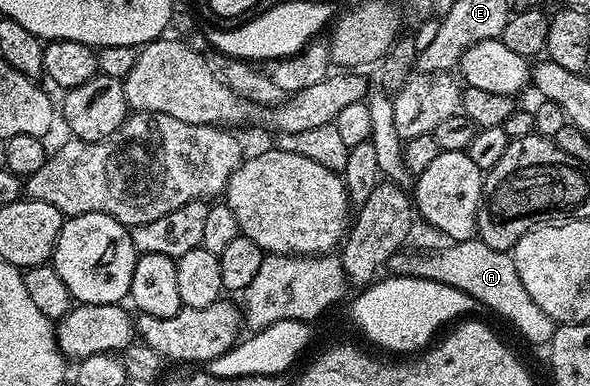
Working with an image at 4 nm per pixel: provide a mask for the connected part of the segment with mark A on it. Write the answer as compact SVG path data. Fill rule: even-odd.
M474 237L446 244L445 248L431 253L407 253L402 249L392 254L386 263L388 274L394 277L413 277L434 280L467 293L488 310L507 319L535 345L546 346L553 339L556 324L549 318L523 286L515 269L513 256L505 251L493 250Z

